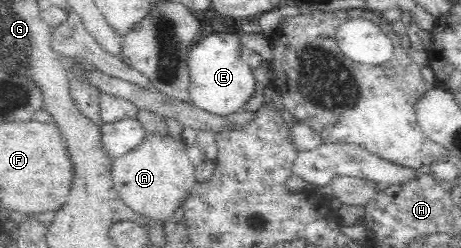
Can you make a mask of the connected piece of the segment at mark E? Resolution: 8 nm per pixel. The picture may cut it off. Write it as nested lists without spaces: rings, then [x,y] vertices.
[[[212,33],[203,40],[198,39],[188,51],[188,92],[191,104],[197,109],[223,117],[245,111],[245,104],[255,95],[257,80],[253,68],[240,58],[240,43],[237,34]]]

